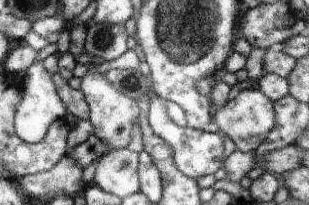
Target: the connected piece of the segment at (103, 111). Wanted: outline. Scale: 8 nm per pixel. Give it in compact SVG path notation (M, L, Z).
M93 64L86 66L85 74L81 77L80 90L89 105L89 116L94 134L98 135L108 149L126 149L131 141L131 134L136 121L139 121L139 107L137 102L127 95L116 91L105 74L95 71Z

